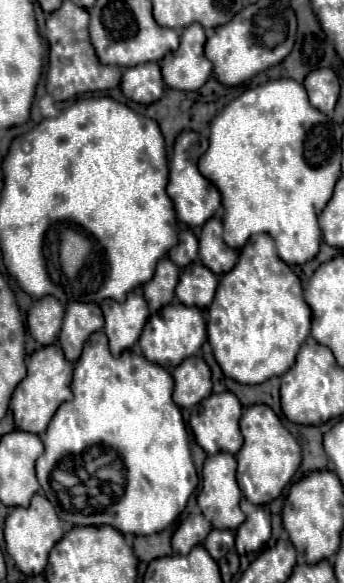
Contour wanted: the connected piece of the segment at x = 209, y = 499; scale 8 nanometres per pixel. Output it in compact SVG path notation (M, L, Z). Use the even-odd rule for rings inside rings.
M229 453L211 455L203 467L203 489L197 503L217 529L237 529L245 521L239 509L241 489L235 481L235 469L237 461Z

